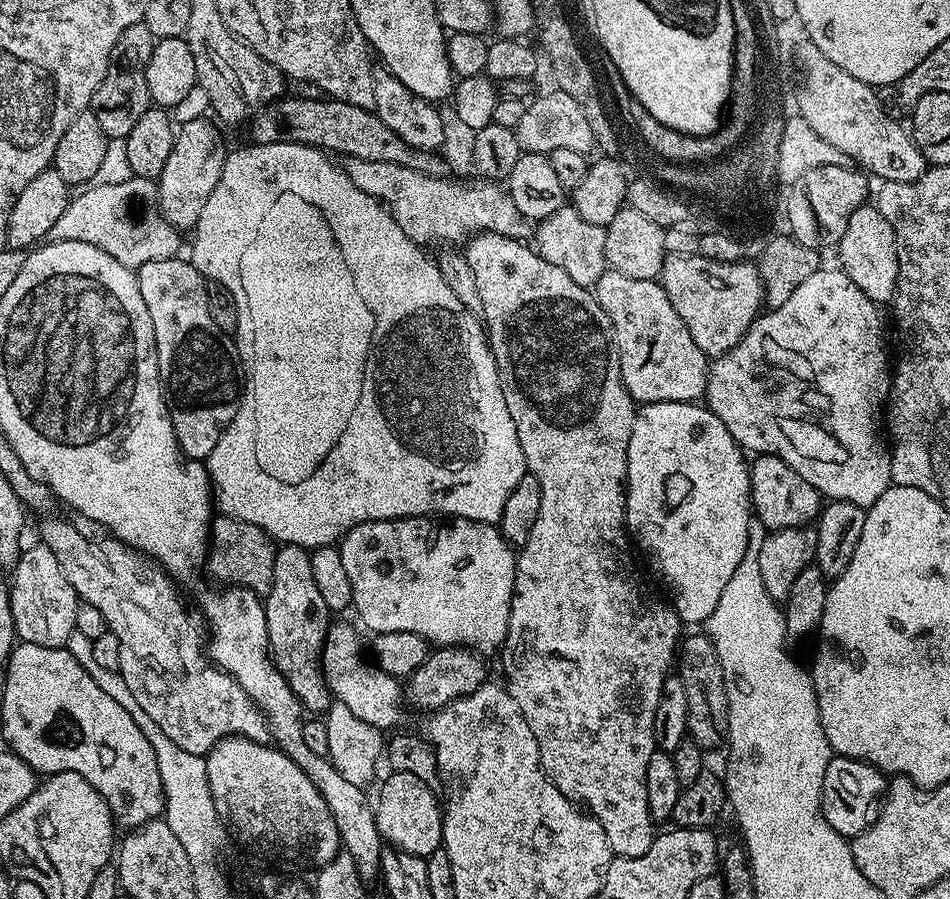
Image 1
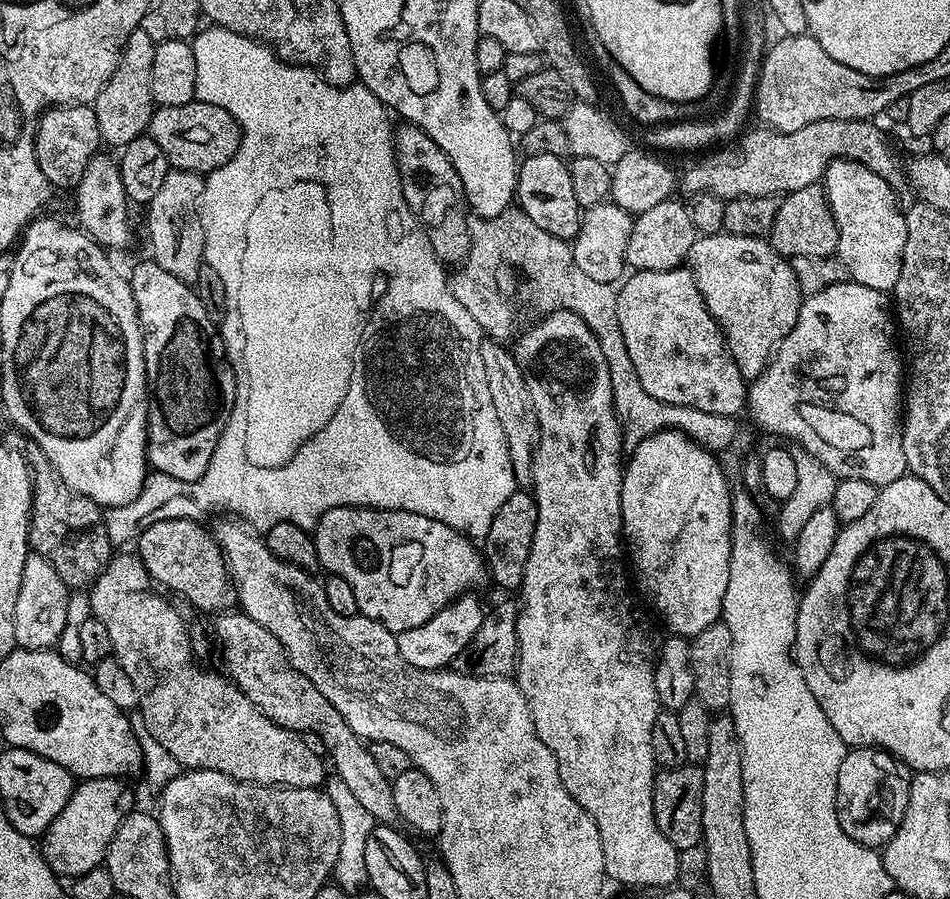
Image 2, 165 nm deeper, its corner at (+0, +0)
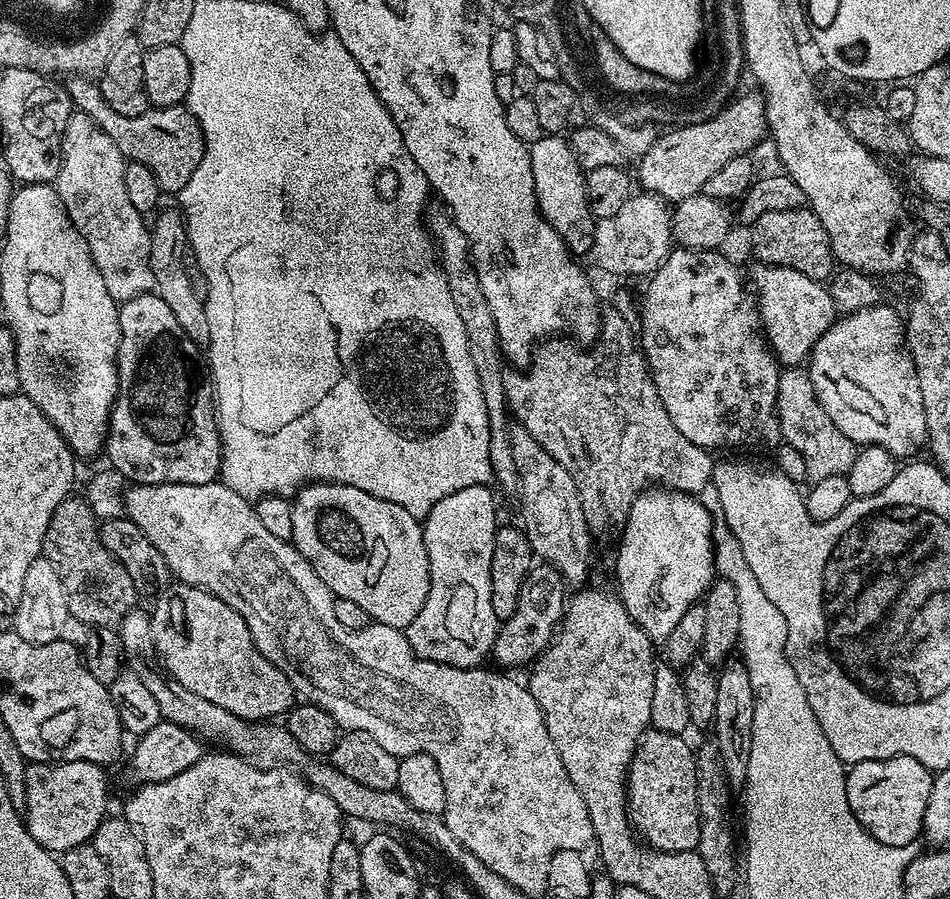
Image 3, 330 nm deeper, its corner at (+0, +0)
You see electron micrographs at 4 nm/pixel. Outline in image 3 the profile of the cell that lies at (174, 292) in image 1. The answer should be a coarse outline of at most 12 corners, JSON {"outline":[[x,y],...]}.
{"outline":[[155,294],[119,305],[103,455],[138,484],[220,474],[201,345]]}

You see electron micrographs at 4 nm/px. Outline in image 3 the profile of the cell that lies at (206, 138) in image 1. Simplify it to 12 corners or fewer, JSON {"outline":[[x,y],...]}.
{"outline":[[179,211],[155,217],[154,292],[198,345],[210,342],[204,301],[186,274],[190,245]]}

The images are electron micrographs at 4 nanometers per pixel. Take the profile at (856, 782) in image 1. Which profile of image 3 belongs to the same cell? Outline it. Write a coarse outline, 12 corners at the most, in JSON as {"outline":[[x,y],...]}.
{"outline":[[909,756],[858,762],[846,802],[878,842],[921,839],[933,779]]}

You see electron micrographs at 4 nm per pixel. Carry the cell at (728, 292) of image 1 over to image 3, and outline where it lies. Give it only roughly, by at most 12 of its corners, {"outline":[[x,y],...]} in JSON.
{"outline":[[761,263],[750,284],[781,365],[838,319],[821,281]]}

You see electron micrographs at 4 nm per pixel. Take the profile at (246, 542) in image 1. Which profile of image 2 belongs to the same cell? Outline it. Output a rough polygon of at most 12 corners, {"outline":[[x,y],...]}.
{"outline":[[174,518],[146,526],[135,555],[153,585],[223,614],[236,586],[215,535]]}

